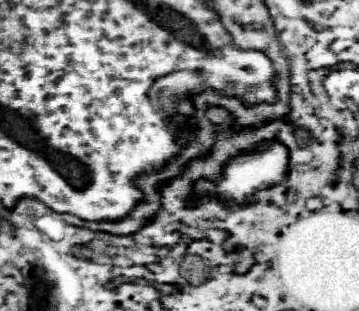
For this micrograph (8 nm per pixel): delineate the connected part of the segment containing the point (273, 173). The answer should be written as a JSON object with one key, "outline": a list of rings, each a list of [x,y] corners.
{"outline":[[[270,143],[260,151],[252,151],[252,153],[244,153],[236,159],[232,159],[226,167],[224,167],[224,177],[216,183],[200,179],[194,185],[194,197],[202,197],[206,193],[216,191],[218,199],[238,199],[238,203],[246,203],[246,199],[250,199],[250,195],[254,195],[254,191],[258,191],[258,187],[270,187],[270,183],[278,183],[278,179],[286,179],[286,171],[288,171],[288,149],[280,143]]]}

